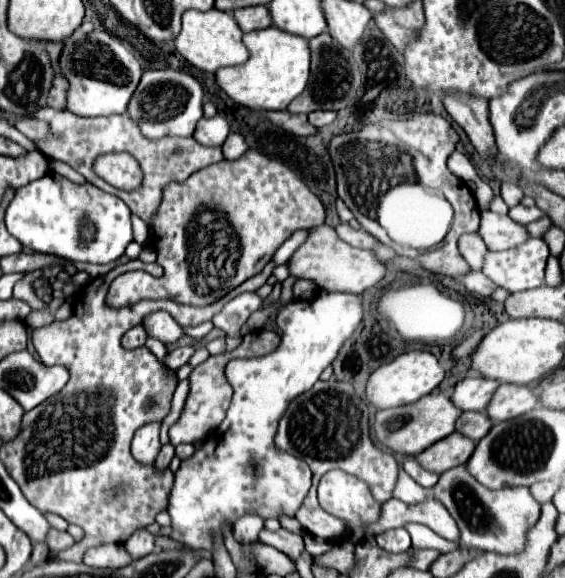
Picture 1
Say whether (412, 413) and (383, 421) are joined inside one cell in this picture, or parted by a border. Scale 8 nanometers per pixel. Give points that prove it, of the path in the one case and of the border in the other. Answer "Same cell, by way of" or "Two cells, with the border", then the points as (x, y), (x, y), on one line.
Same cell, by way of (396, 412)

